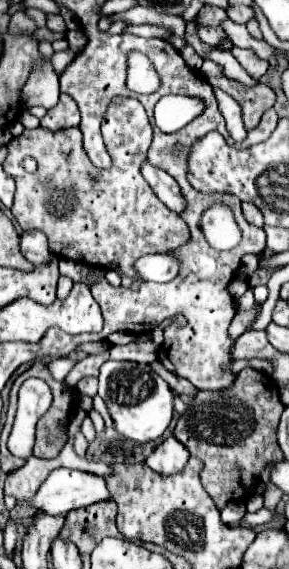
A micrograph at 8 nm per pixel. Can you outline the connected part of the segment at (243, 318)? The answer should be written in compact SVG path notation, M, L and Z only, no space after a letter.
M258 306L256 310L252 310L252 312L238 312L238 314L234 316L232 324L230 324L230 330L228 330L230 338L232 338L232 340L236 340L242 332L246 332L248 324L258 316L258 312L260 312L260 306Z

